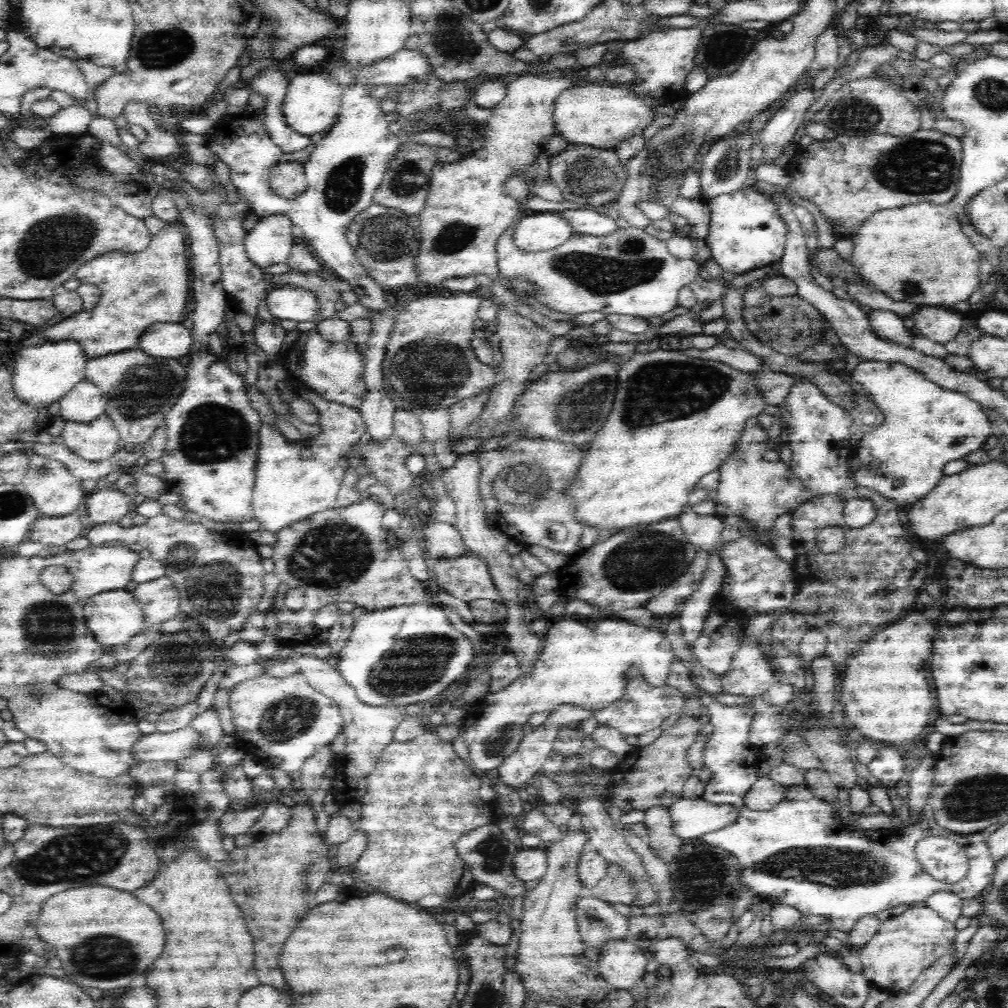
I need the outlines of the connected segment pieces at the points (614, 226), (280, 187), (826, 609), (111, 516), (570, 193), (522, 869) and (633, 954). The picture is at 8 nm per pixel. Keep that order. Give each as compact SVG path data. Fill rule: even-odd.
M567 209L560 212L572 223L574 231L582 235L608 236L619 229L617 220L591 209Z
M279 160L271 166L269 181L272 190L283 197L297 197L307 187L304 164L298 161Z
M861 487L860 492L878 507L875 524L865 525L861 530L849 527L843 517L843 498L837 494L802 502L791 513L790 522L789 539L797 554L792 562L796 574L794 581L798 586L792 602L796 606L792 606L790 612L800 614L808 628L824 634L824 656L842 667L852 658L852 652L860 650L862 636L864 640L870 640L888 624L910 614L926 578L926 570L916 568L916 562L910 557L913 547L906 527L900 521L903 509L900 503L874 489ZM824 526L840 527L846 533L842 550L834 554L818 550L815 538Z
M118 489L95 490L87 497L88 514L94 524L118 523L129 510L133 501Z
M568 143L564 150L548 160L549 177L562 193L563 200L574 206L598 208L616 202L628 180L628 169L620 163L615 149L600 149L590 145Z
M545 845L538 849L520 848L514 857L514 873L519 881L532 883L540 881L547 870L547 852Z
M613 940L600 952L596 965L611 990L631 993L642 982L647 961L643 950L629 940Z

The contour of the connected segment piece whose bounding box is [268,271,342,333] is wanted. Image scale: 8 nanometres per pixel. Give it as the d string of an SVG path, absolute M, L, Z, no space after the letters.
M288 271L284 274L274 276L268 282L269 287L276 287L275 284L302 286L308 290L314 291L318 295L320 303L320 312L316 316L314 323L300 324L298 329L302 333L310 330L317 331L316 324L320 324L324 319L334 316L334 306L341 299L342 289L336 285L336 279L328 279L320 273L301 273L298 271Z

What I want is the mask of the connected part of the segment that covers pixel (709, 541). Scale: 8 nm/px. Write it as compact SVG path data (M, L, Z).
M690 511L679 514L676 519L690 544L706 552L719 554L721 523L716 517L700 516Z

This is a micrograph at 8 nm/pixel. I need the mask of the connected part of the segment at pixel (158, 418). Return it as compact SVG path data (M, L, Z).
M137 348L89 359L85 379L102 392L106 400L105 413L118 429L120 445L132 444L140 449L162 426L166 413L183 394L186 376L187 368L176 359L151 356Z

